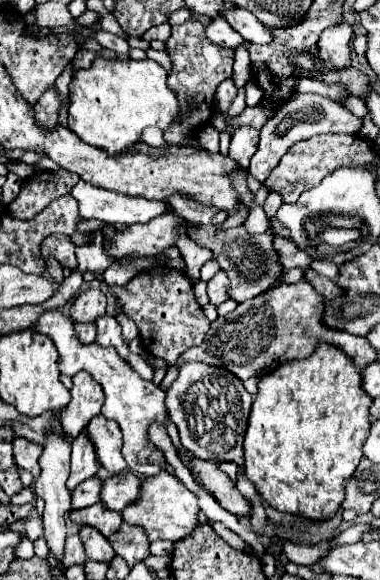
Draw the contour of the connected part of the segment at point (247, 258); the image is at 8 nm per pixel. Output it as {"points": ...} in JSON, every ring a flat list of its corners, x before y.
{"points":[[193,225,191,231,187,231,187,235,199,247,209,249,213,253,213,259,219,263,221,271,227,273,231,281,229,297,233,301,247,301,281,283,283,265,279,263,279,255,273,249,273,231,265,231,263,235,249,235,243,225,223,231,217,225]]}

